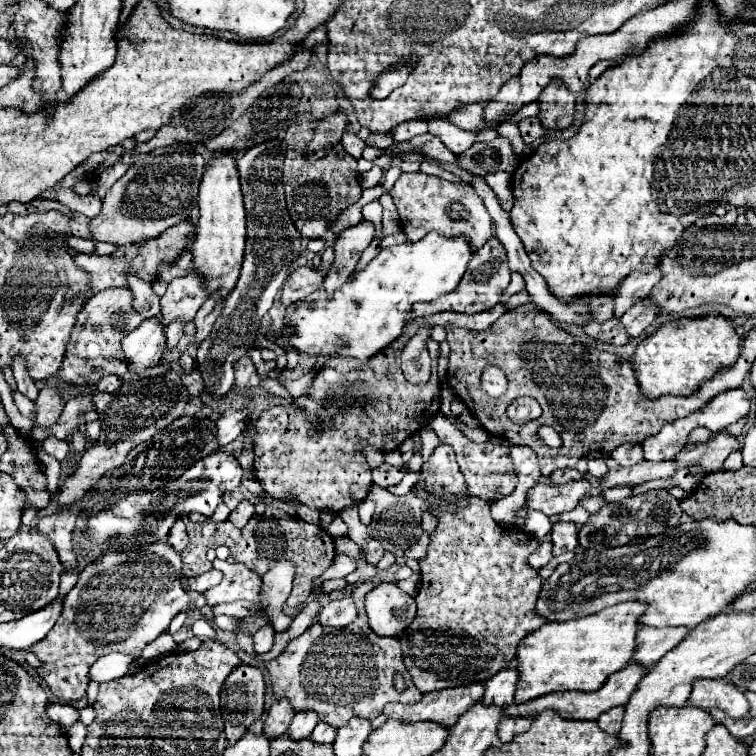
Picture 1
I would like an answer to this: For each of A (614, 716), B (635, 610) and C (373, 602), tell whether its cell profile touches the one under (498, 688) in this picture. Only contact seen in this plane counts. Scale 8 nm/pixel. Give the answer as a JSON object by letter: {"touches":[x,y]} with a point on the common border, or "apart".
{"A":"apart","B":{"touches":[517,684]},"C":"apart"}

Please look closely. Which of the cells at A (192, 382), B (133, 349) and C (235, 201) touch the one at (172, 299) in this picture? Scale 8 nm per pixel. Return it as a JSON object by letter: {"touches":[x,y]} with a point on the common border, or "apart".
{"A":"apart","B":{"touches":[160,321]},"C":{"touches":[203,278]}}

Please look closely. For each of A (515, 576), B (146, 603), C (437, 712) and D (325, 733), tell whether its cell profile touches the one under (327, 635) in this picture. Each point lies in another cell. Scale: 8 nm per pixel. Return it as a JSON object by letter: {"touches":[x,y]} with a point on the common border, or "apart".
{"A":{"touches":[406,669]},"B":"apart","C":{"touches":[402,703]},"D":{"touches":[328,724]}}

